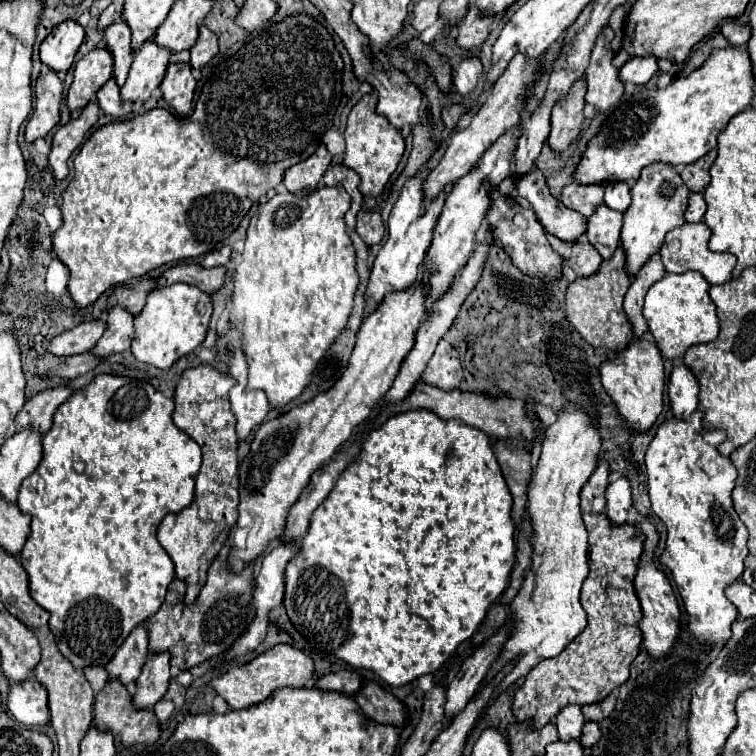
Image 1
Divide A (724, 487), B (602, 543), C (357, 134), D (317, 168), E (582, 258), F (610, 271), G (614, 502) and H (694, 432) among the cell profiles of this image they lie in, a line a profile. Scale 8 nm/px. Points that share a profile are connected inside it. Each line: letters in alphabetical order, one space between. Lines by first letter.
A H
B
C
D
E
F
G

